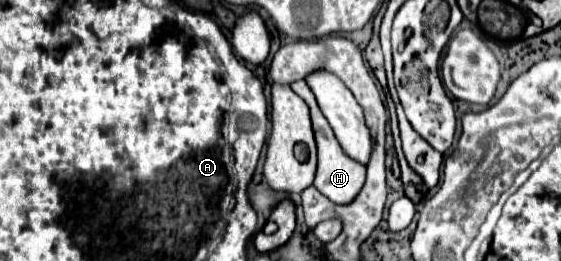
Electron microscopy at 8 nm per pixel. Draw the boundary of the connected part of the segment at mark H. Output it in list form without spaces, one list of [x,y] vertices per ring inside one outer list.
[[[301,80],[301,82],[293,82],[291,88],[295,90],[295,94],[299,94],[299,96],[307,102],[307,106],[309,106],[309,110],[311,110],[311,122],[313,122],[313,130],[315,130],[317,156],[319,156],[317,176],[315,176],[313,186],[315,186],[323,196],[327,196],[331,202],[345,206],[345,204],[353,202],[353,198],[357,198],[357,194],[361,192],[361,188],[363,188],[363,184],[365,184],[365,166],[361,166],[359,162],[347,158],[347,154],[341,150],[341,146],[339,146],[339,142],[337,142],[337,138],[335,138],[335,134],[333,134],[327,118],[321,114],[319,106],[317,106],[317,100],[315,100],[315,94],[309,90],[307,82],[303,82],[303,80]]]

